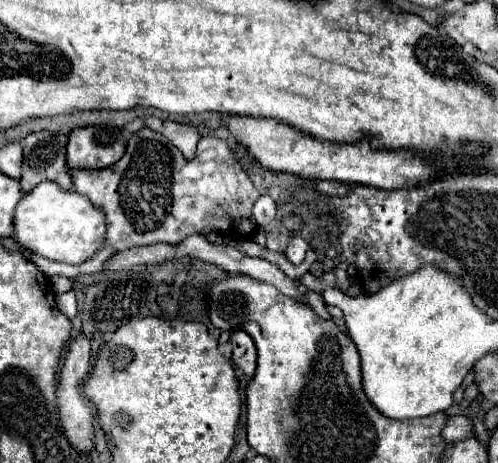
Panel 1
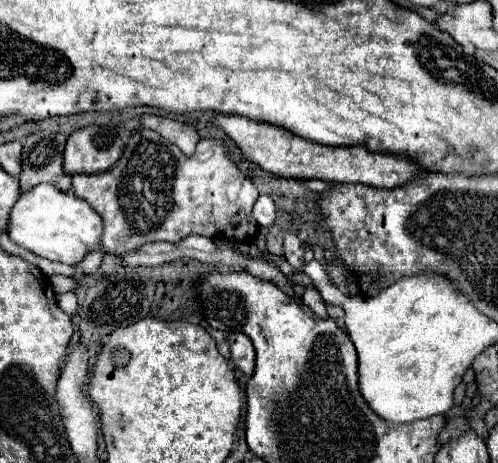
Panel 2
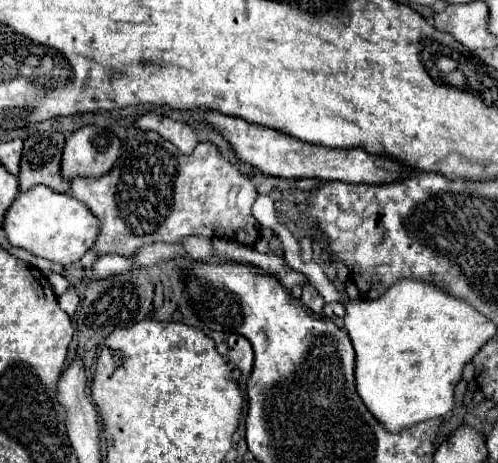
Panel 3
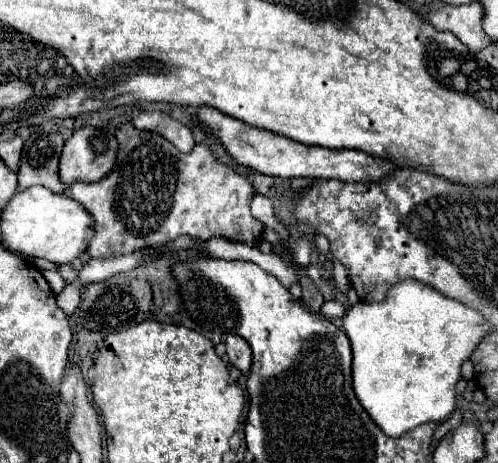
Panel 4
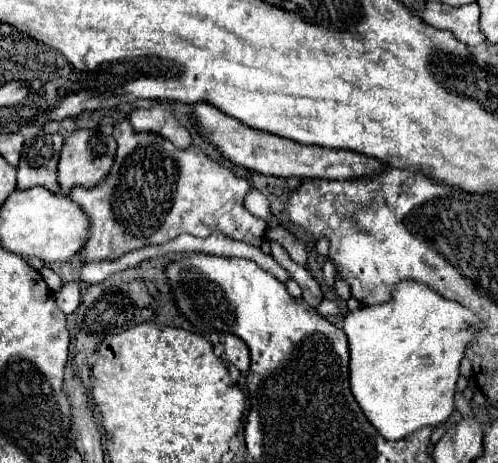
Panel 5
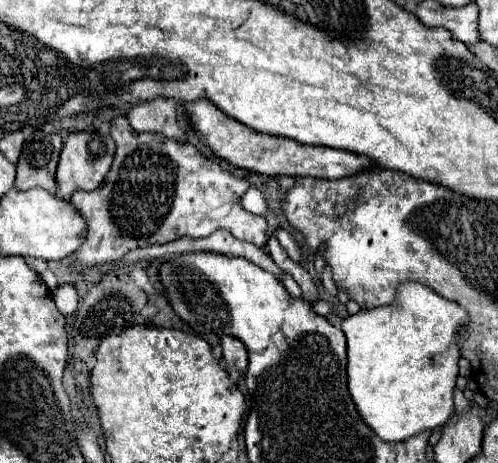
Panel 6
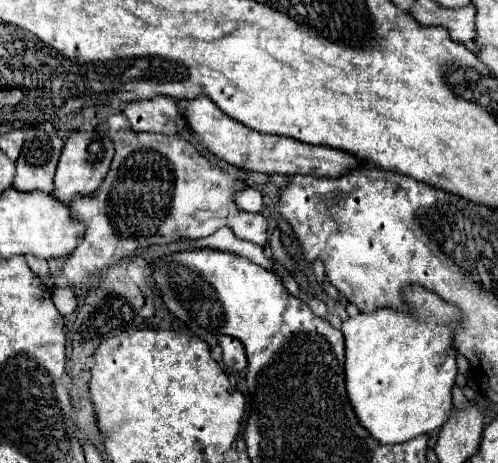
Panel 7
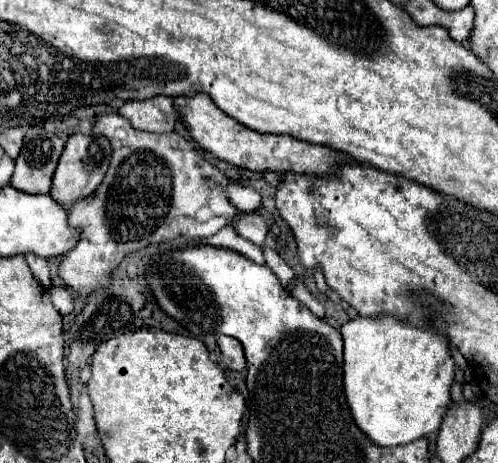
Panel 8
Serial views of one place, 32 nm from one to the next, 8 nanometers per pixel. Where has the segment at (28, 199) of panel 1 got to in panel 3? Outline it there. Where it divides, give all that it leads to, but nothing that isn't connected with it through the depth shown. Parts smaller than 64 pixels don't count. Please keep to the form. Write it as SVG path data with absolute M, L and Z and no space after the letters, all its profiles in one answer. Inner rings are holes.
M40 184L16 196L4 220L4 232L12 246L20 246L34 256L68 266L80 262L80 258L94 248L100 232L100 222L84 202Z

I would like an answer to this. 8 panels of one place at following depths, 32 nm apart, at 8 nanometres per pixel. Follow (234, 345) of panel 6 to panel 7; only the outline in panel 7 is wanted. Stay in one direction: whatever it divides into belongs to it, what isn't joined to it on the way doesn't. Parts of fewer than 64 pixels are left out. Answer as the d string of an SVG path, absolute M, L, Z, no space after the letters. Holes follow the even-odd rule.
M220 336L220 346L222 346L222 360L228 368L234 370L244 370L248 360L246 360L246 352L244 352L244 344L232 336Z

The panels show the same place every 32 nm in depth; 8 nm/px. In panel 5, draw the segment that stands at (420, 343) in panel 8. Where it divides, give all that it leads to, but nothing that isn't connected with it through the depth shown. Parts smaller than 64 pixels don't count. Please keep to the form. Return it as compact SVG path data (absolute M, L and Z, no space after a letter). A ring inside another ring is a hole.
M404 280L392 290L392 300L376 306L358 306L344 316L342 330L350 342L350 388L356 402L388 440L400 440L422 426L444 424L454 410L454 390L460 376L460 360L468 344L476 340L482 320L462 304L446 300L426 284Z

